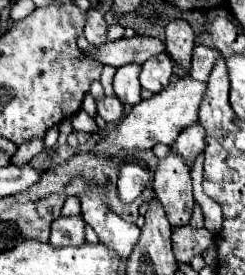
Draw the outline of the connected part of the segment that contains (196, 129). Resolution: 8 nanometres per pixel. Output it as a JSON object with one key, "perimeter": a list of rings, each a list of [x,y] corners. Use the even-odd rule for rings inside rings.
{"perimeter":[[[194,122],[188,128],[184,128],[180,132],[180,136],[176,138],[176,142],[172,144],[172,150],[186,160],[188,168],[192,168],[194,158],[204,150],[204,132],[202,132],[202,126]]]}

